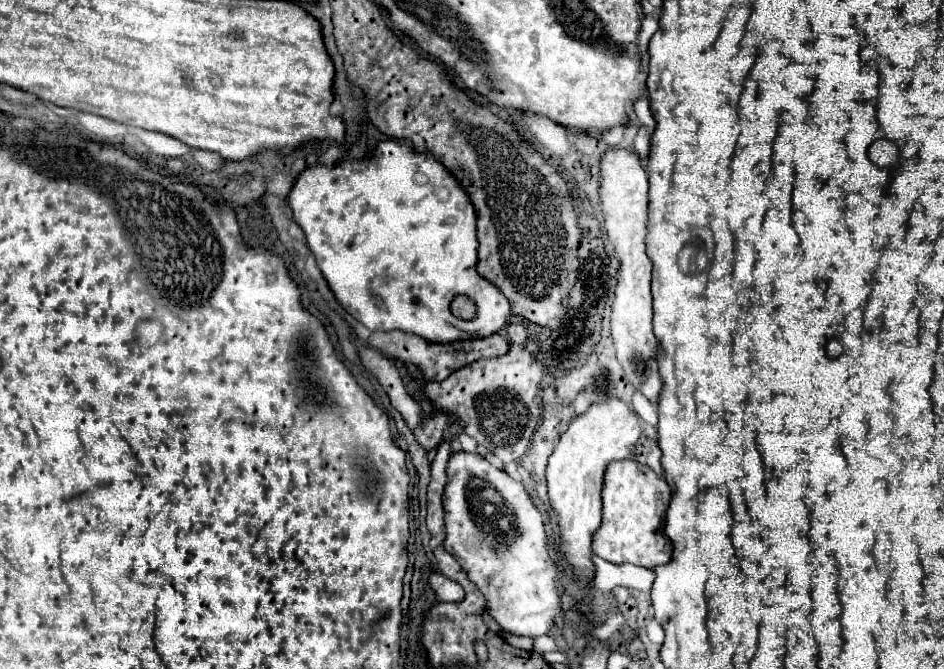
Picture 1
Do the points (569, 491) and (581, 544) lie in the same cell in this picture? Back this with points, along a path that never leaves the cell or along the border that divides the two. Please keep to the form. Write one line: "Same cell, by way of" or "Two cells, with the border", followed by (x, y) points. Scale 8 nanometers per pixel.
Same cell, by way of (578, 518)

